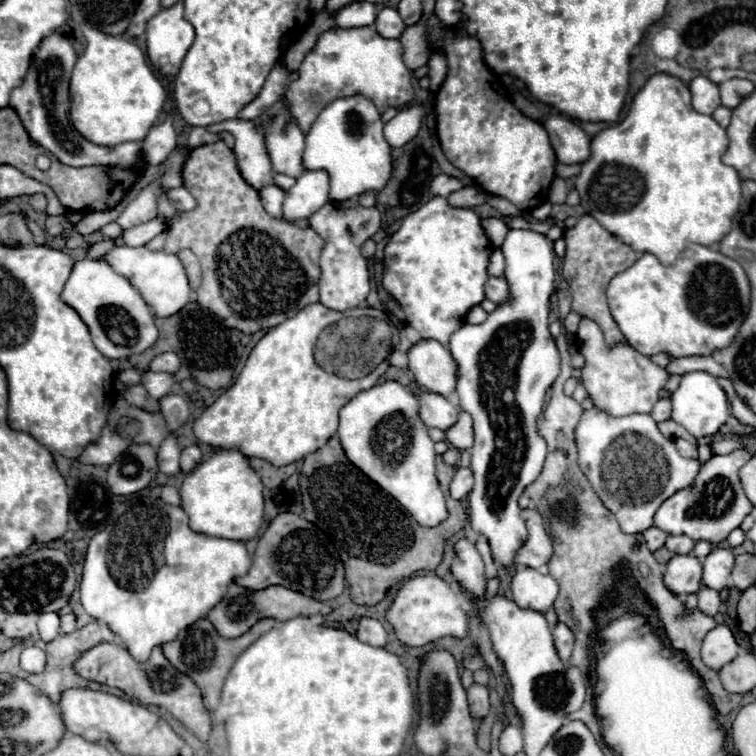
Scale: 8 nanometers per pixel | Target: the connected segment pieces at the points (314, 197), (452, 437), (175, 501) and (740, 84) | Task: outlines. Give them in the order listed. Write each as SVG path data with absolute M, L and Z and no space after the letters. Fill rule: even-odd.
M307 170L297 178L295 186L287 190L283 212L287 220L309 218L313 212L329 202L329 174L325 170Z
M467 412L459 414L459 420L453 428L445 432L447 442L451 442L459 450L467 450L473 446L473 420Z
M163 486L161 488L161 500L171 504L171 506L179 506L181 504L181 496L179 496L179 490L173 488L173 486Z
M727 80L723 84L719 84L719 94L721 94L721 104L727 108L735 108L749 92L755 90L755 84L749 80Z

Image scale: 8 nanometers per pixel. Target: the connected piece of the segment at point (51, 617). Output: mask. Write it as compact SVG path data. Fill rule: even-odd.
M55 612L39 616L39 634L41 634L41 640L45 642L59 636L59 616Z

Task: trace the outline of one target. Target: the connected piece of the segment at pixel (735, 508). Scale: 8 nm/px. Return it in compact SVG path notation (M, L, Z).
M735 450L725 456L715 454L711 460L707 460L701 466L701 472L697 474L697 480L693 482L693 486L675 492L671 498L667 498L659 506L653 524L667 534L687 534L695 542L709 540L717 544L725 540L727 534L739 528L743 518L753 510L753 504L745 496L739 482L739 470L749 460L751 460L751 452L747 450Z

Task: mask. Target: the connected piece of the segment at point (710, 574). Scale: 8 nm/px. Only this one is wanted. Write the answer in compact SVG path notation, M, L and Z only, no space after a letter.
M715 548L703 562L703 584L713 590L723 590L729 586L729 576L733 570L735 556L727 548Z

